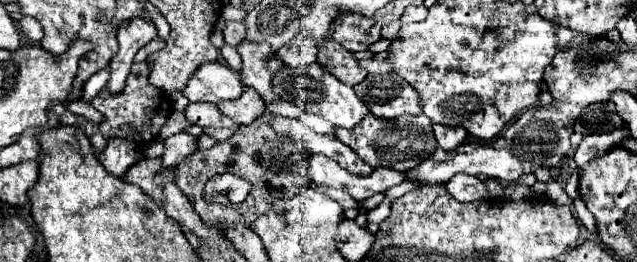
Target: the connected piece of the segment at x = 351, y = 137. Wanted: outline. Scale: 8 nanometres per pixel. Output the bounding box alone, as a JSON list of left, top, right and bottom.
[334,115,392,167]

